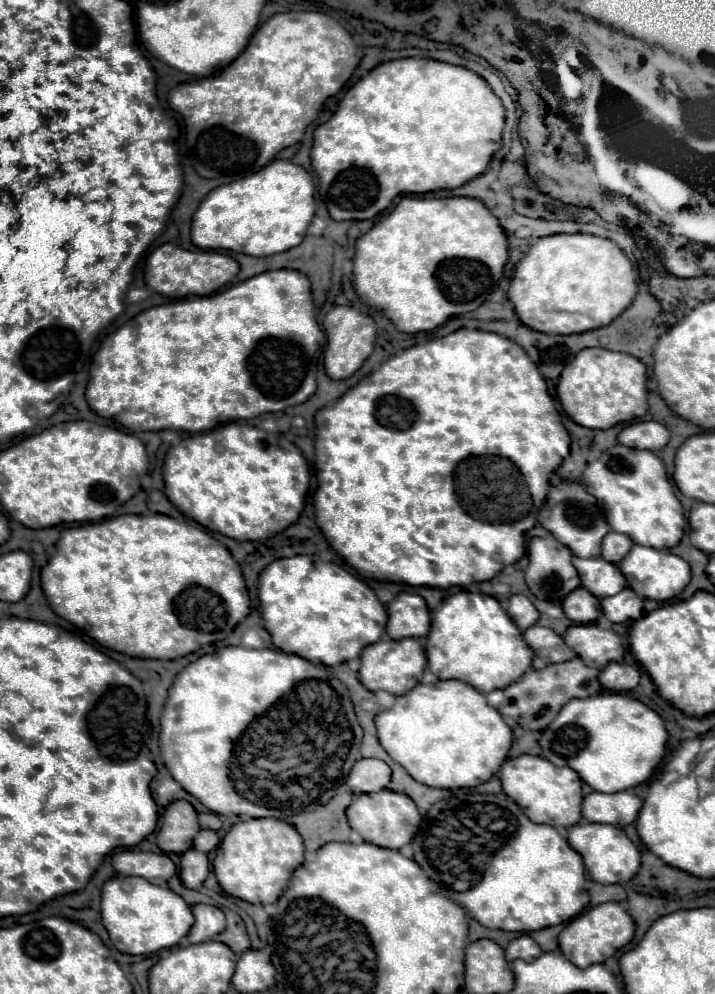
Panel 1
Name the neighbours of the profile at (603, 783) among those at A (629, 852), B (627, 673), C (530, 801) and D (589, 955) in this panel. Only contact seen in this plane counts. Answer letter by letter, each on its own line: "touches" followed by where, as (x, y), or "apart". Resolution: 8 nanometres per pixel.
A: apart
B: touches (616, 692)
C: touches (562, 766)
D: apart

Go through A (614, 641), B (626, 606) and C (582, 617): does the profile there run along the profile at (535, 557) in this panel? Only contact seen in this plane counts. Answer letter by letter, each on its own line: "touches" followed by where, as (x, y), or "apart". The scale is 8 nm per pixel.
A: apart
B: apart
C: touches (569, 593)

